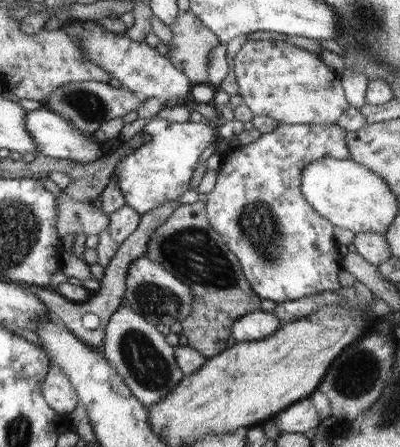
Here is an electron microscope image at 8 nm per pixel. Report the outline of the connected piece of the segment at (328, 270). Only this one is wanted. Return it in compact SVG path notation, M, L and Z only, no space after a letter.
M338 122L318 125L288 125L280 123L280 125L276 126L275 130L261 133L255 142L251 142L251 144L247 144L247 146L241 146L241 148L230 146L225 155L222 156L223 164L221 164L219 173L217 173L216 186L210 194L207 194L207 202L205 202L207 219L209 219L211 227L223 237L228 248L231 249L231 252L239 259L249 286L251 286L251 289L259 298L280 303L301 300L301 298L315 296L315 294L321 294L321 292L333 292L333 290L339 290L342 287L337 274L344 269L342 263L343 256L339 253L338 243L333 237L333 229L336 227L313 210L309 205L309 201L301 194L301 188L299 187L301 187L301 173L303 173L303 169L305 169L307 165L311 165L311 162L319 161L319 159L326 157L337 160L352 160L349 148L347 148L347 142L345 142L347 133L348 130L345 130Z

